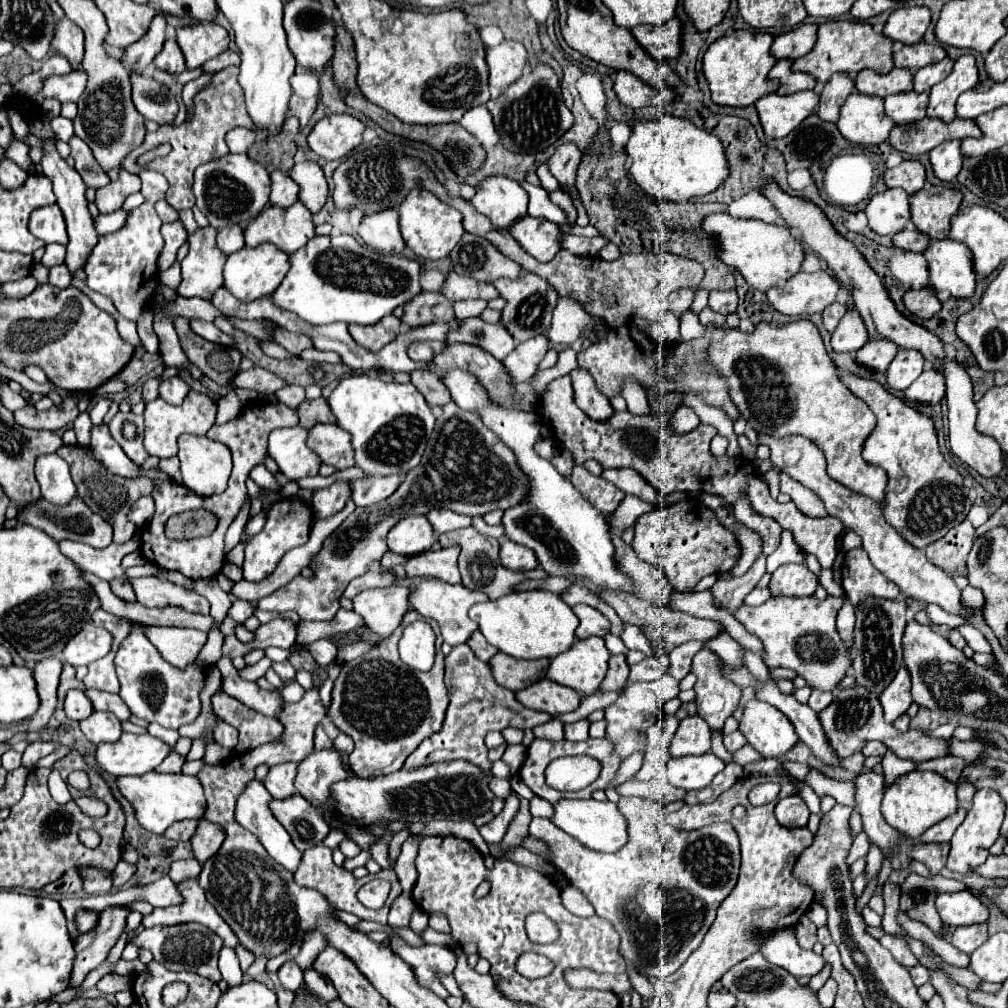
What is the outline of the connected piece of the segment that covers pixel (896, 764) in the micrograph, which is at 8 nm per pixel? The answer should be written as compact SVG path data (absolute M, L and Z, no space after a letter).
M893 751L885 753L881 765L883 765L883 775L885 775L885 785L891 785L899 775L915 769L915 763L897 757Z

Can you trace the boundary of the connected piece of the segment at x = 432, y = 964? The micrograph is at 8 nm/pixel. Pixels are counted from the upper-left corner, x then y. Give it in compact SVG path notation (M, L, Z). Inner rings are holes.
M401 937L393 939L393 951L413 969L415 977L419 977L419 985L427 987L441 999L447 999L449 993L435 977L435 971L451 973L455 969L455 955L449 947L441 945L423 945L423 947L409 947Z

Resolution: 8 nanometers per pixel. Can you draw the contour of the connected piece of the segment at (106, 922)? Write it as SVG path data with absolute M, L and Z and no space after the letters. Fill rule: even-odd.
M107 907L99 917L97 927L75 939L75 967L71 971L69 987L79 987L87 973L107 959L109 951L127 927L127 915L129 909L123 911L123 907Z

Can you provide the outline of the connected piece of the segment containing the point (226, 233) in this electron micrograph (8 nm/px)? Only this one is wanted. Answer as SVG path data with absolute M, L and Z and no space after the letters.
M231 225L231 227L225 227L217 233L217 247L225 253L225 255L231 255L235 251L239 251L243 247L243 229L239 225Z

